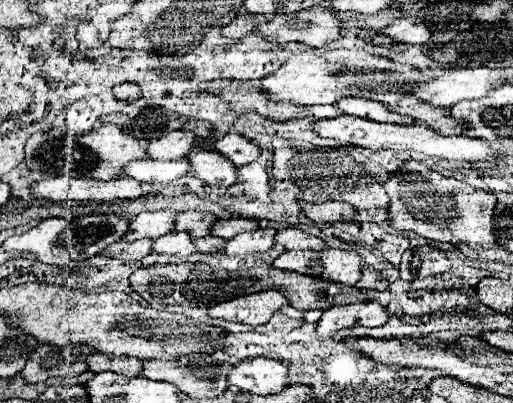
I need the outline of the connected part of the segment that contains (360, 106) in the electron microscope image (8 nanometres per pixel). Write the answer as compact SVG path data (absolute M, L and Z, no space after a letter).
M341 98L335 106L343 110L349 116L365 118L365 120L375 120L375 122L391 122L391 124L413 124L415 120L411 116L401 116L397 112L391 112L385 104L381 102L369 102L363 98Z

